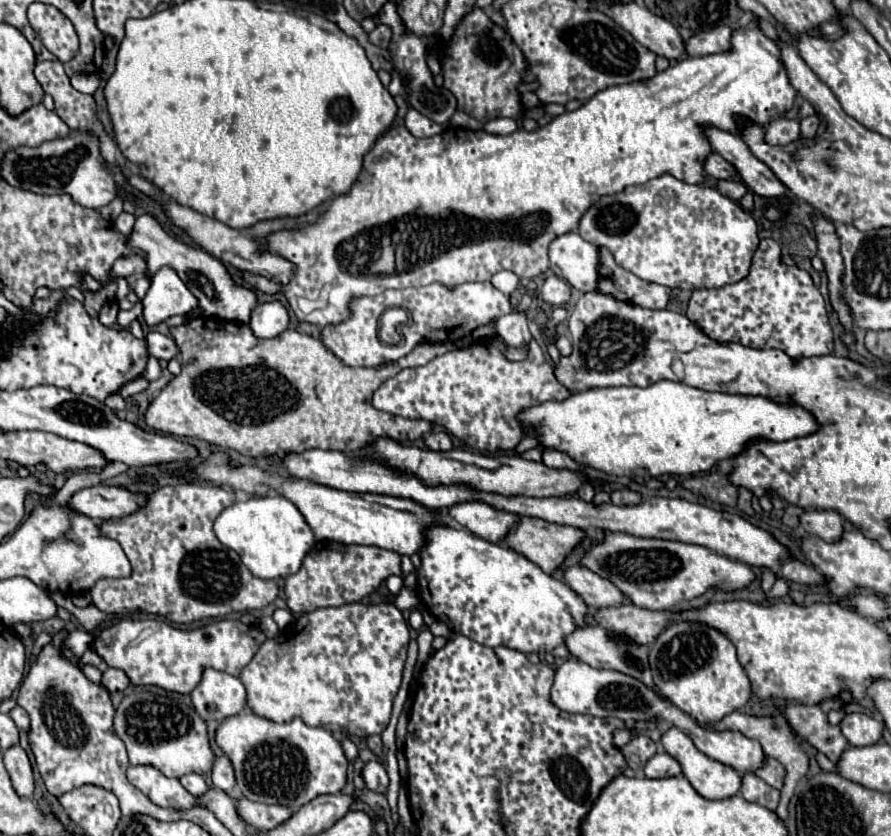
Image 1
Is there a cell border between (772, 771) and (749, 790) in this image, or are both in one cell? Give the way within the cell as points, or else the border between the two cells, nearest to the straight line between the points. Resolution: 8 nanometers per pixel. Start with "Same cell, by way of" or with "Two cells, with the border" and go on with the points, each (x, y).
Two cells, with the border (755, 772), (755, 774), (760, 779), (763, 779), (763, 782), (768, 783), (768, 785), (770, 785), (770, 787), (774, 787), (774, 789), (780, 790)

